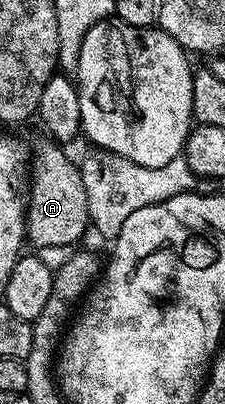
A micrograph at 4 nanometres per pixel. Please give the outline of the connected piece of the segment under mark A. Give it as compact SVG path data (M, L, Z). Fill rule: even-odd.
M43 141L36 147L34 147L34 162L31 164L30 172L32 171L32 188L27 188L26 191L26 239L30 244L33 243L36 247L68 247L71 243L76 243L84 235L84 230L89 230L90 220L88 218L88 202L86 201L86 185L82 185L82 173L80 172L79 166L67 155L65 148L61 144L55 141Z

